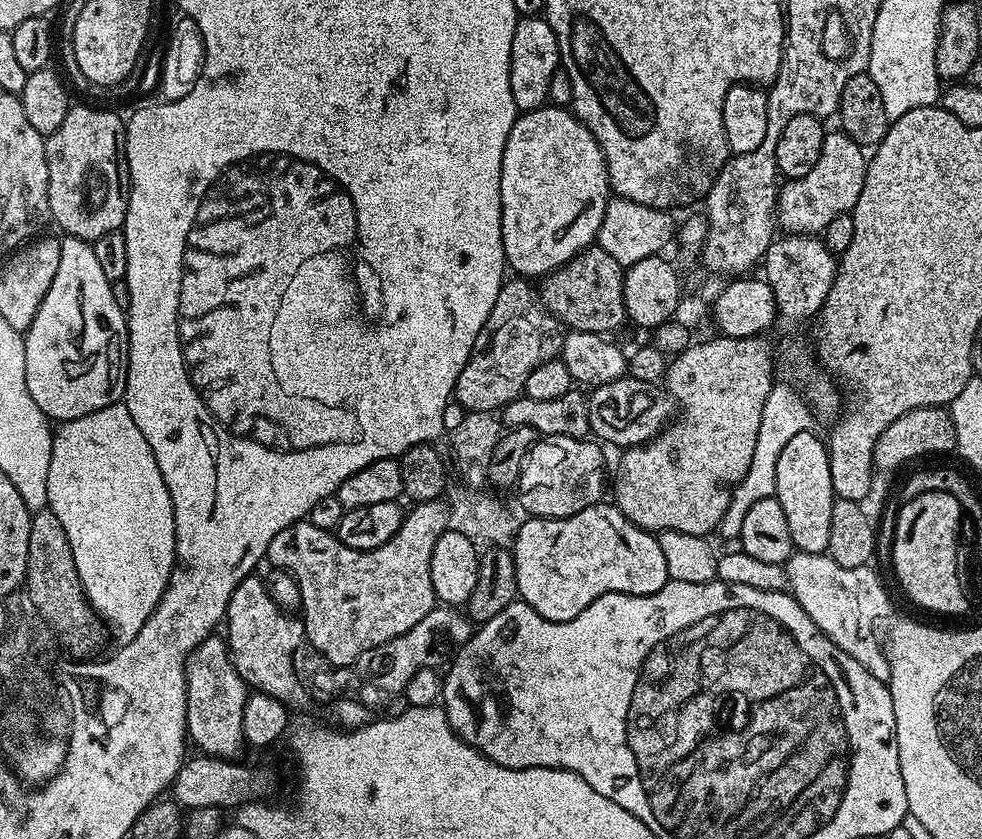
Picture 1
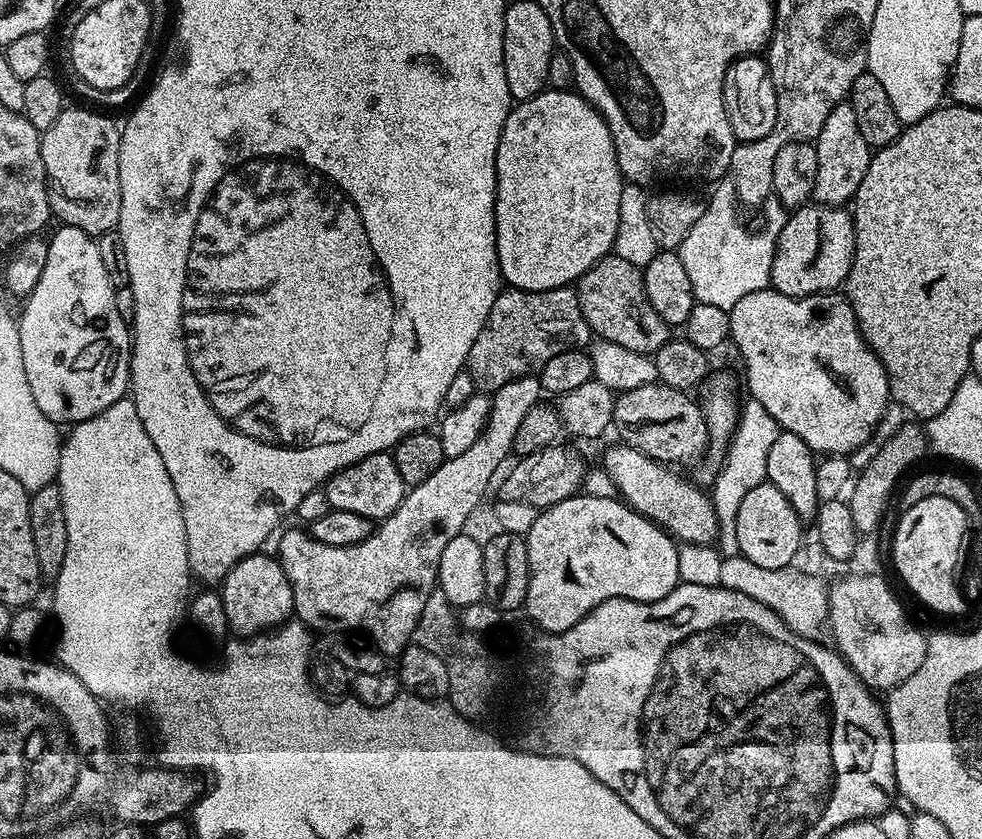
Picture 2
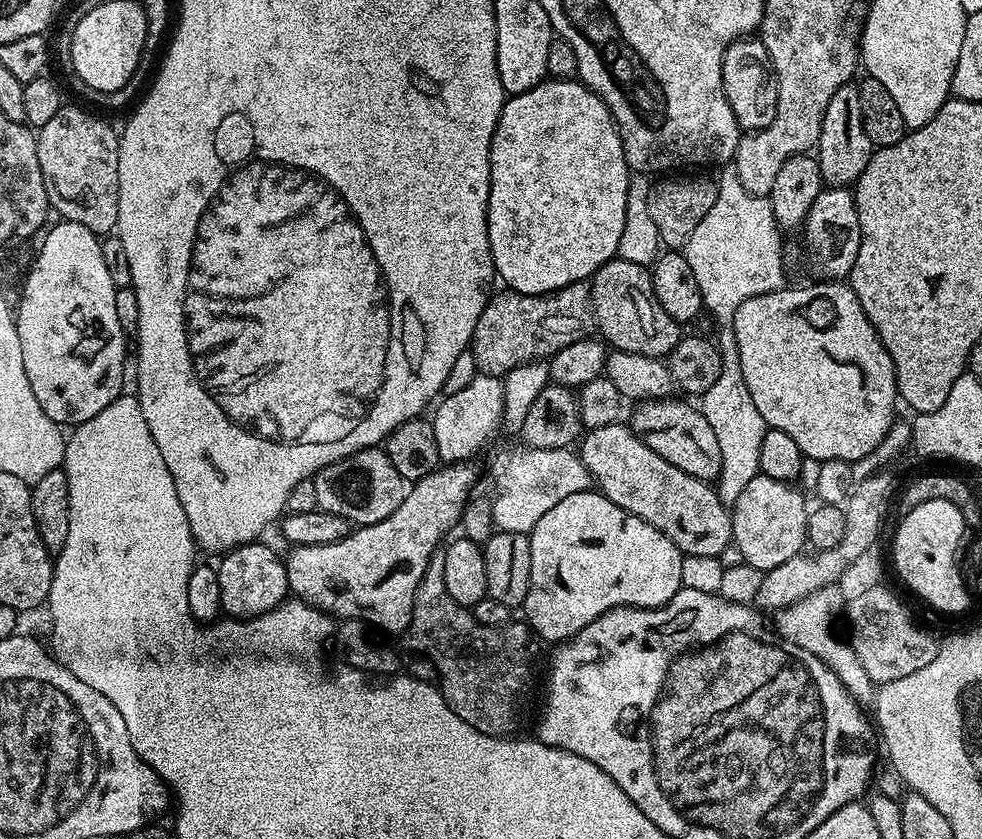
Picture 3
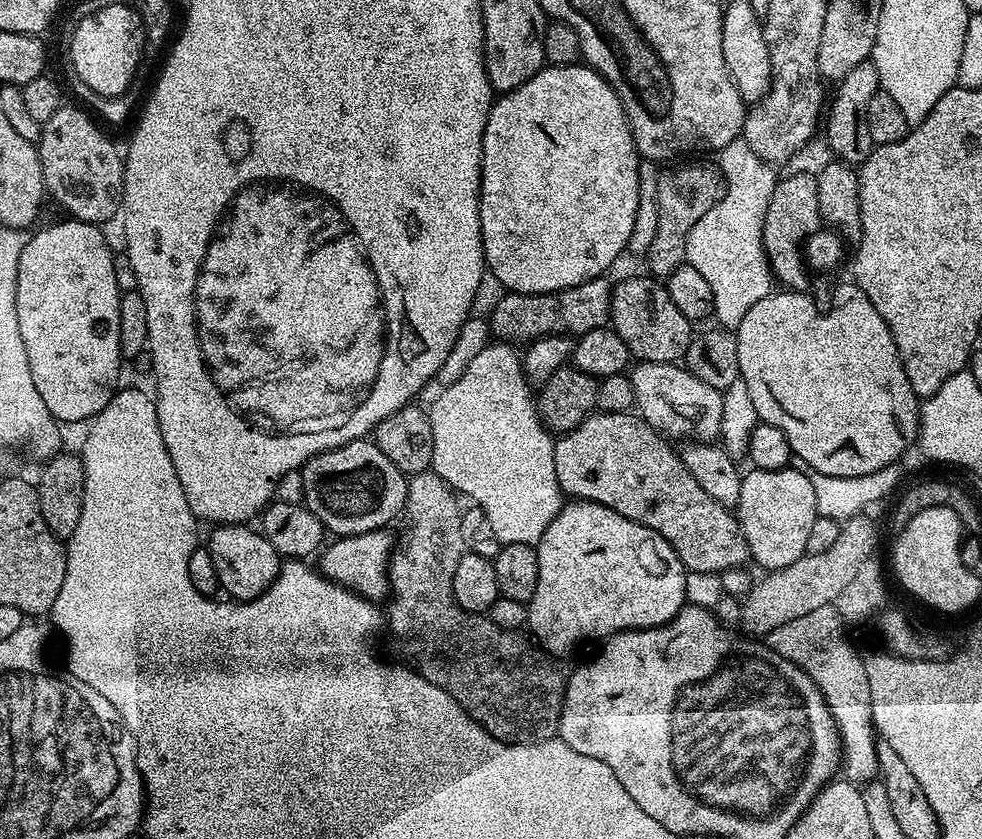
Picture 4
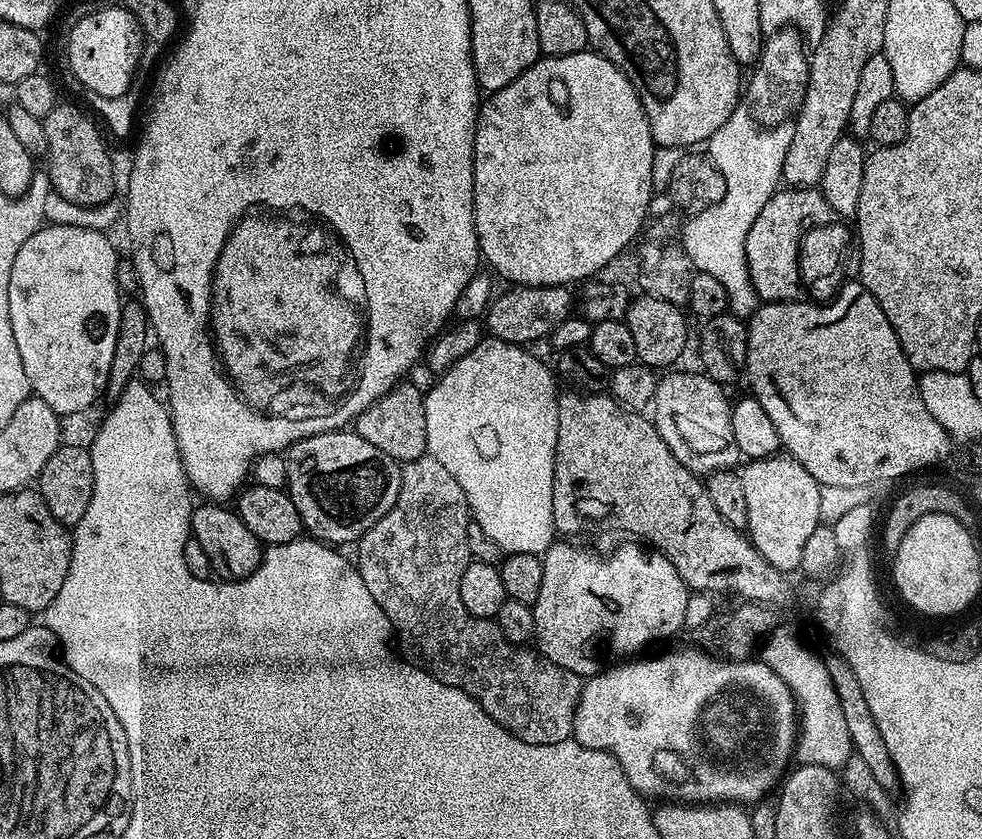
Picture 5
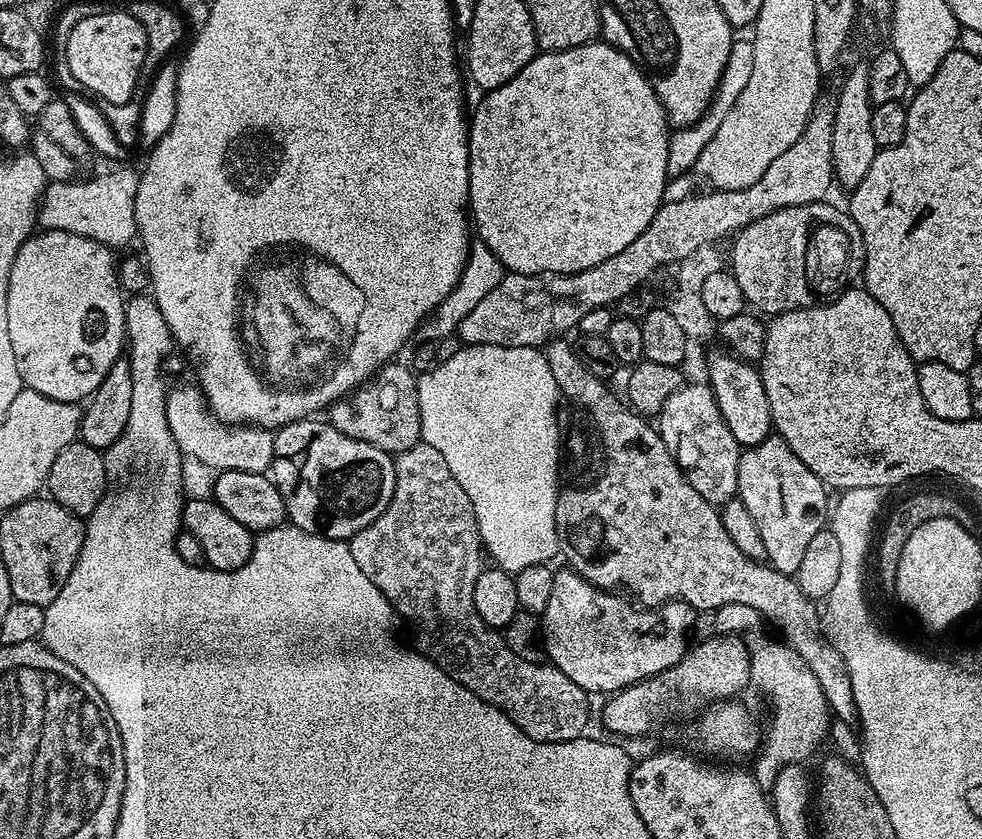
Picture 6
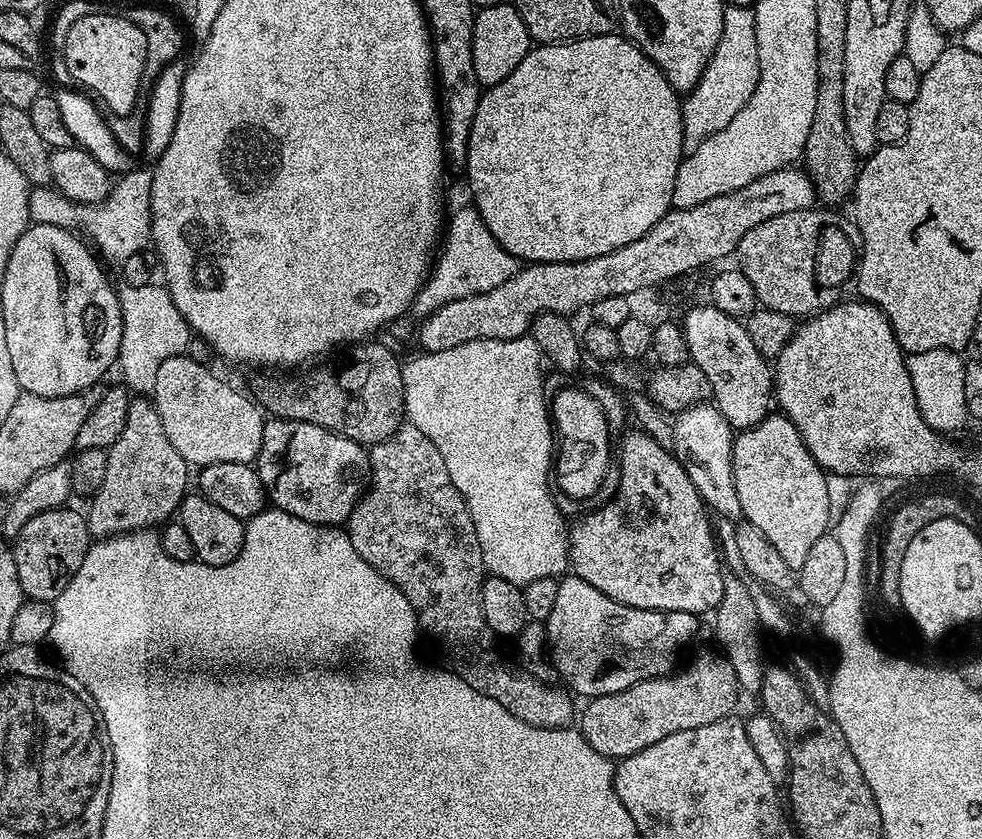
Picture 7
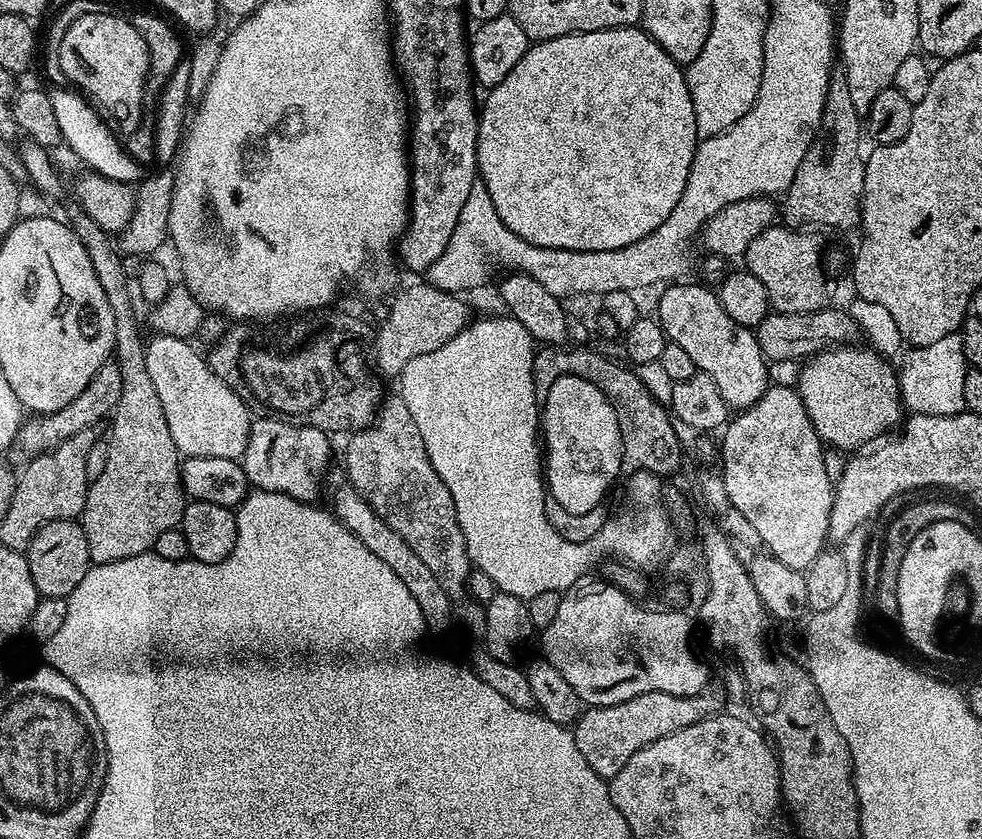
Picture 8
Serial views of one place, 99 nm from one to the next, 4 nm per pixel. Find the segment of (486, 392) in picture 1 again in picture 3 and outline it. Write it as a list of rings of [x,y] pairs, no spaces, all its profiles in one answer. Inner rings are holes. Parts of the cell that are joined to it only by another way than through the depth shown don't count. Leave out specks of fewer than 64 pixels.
[[[587,283],[571,284],[558,289],[557,292],[548,292],[544,296],[531,296],[511,290],[503,291],[500,293],[497,291],[489,299],[472,335],[470,351],[481,373],[504,378],[515,367],[532,361],[547,361],[558,350],[570,346],[570,342],[589,339],[597,331],[596,318],[592,315],[592,289]]]

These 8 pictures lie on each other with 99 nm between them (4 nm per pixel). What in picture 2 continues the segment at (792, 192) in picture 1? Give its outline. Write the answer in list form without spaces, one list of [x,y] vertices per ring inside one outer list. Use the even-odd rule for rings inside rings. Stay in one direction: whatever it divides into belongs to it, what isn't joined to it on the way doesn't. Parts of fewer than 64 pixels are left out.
[[[851,103],[840,104],[826,118],[822,130],[815,136],[814,143],[818,154],[818,174],[814,178],[811,199],[823,206],[844,206],[855,197],[862,178],[872,161],[873,149],[868,147],[862,130],[858,130],[858,118],[854,118]]]

